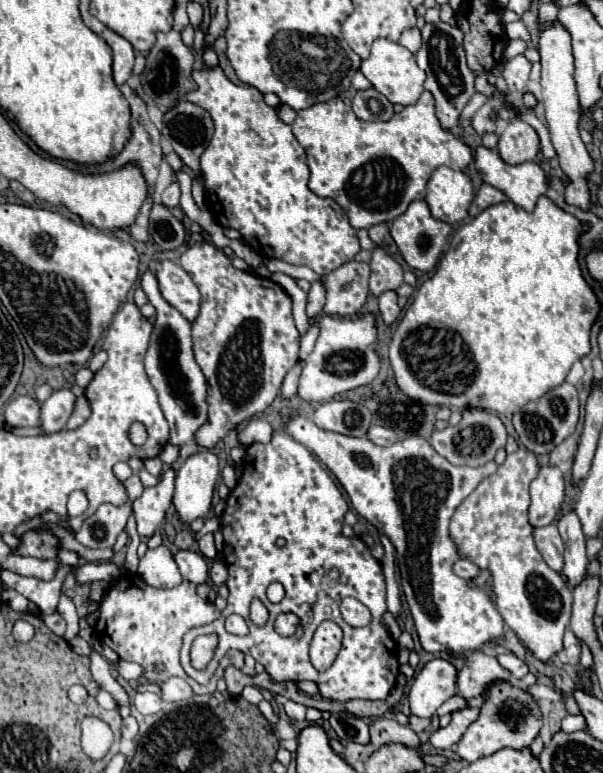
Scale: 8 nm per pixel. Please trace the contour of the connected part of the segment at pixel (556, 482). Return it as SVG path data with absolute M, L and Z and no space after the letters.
M553 465L541 467L537 479L531 483L529 495L529 523L533 527L551 525L557 513L561 511L565 499L565 481L561 471Z

